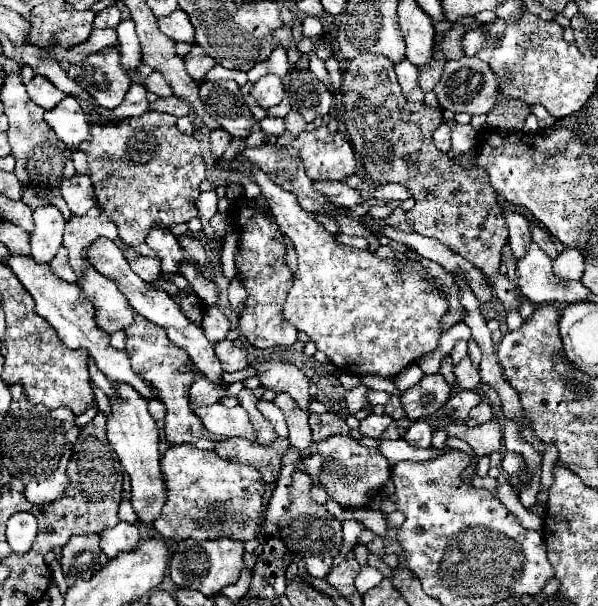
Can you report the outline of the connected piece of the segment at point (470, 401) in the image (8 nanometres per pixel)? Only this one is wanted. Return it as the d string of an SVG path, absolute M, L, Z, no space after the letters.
M459 390L455 392L447 404L445 404L445 410L451 418L455 420L469 420L469 412L473 406L477 406L481 402L481 396L473 390Z

